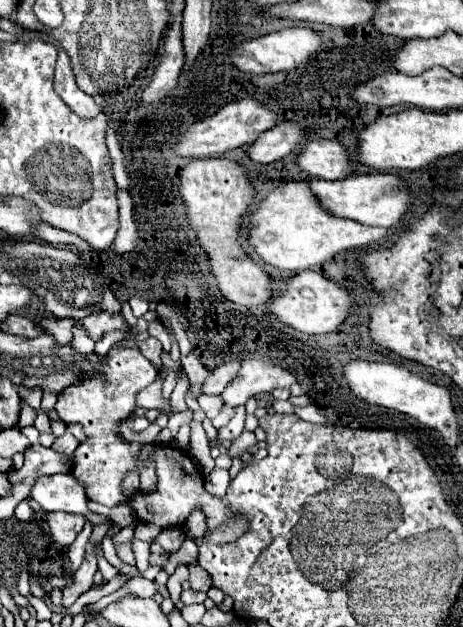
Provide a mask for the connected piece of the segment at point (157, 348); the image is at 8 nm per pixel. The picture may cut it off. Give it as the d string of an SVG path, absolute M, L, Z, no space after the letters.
M147 338L143 344L141 344L141 354L151 362L151 364L155 364L157 366L157 370L159 370L159 354L161 354L161 342L159 340L155 340L155 338Z

